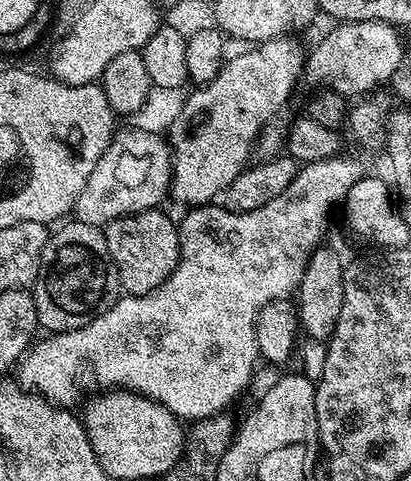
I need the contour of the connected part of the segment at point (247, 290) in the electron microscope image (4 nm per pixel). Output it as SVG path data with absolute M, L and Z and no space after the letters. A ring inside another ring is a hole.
M339 158L318 159L316 163L306 164L299 174L295 176L295 180L289 185L289 189L285 189L285 193L273 197L273 201L261 205L261 209L253 209L249 213L233 213L218 205L190 208L186 212L187 216L184 217L183 223L181 219L178 224L179 264L176 265L175 272L155 291L150 291L148 295L124 294L109 310L101 313L101 317L89 321L89 325L85 325L81 329L51 333L43 337L47 338L43 340L40 338L22 358L21 366L18 368L18 371L20 370L19 375L17 374L18 382L26 390L43 396L50 403L68 409L74 408L76 406L74 403L79 398L81 398L80 400L84 398L83 390L87 386L91 386L95 387L91 389L126 389L134 391L137 395L143 395L147 399L152 399L161 405L165 405L165 409L169 409L183 421L207 419L211 415L226 412L228 410L227 406L246 389L247 382L250 381L251 374L255 371L255 362L260 362L261 356L257 349L255 326L261 309L265 305L269 305L269 301L286 299L296 294L299 282L302 280L303 271L307 267L307 260L310 258L312 251L320 244L321 240L319 238L327 231L327 214L330 213L331 206L334 203L342 204L346 200L349 189L353 189L353 185L357 185L357 181L364 178L365 171L363 171L362 165L357 160Z

